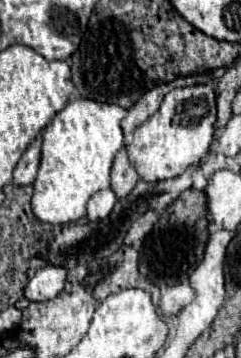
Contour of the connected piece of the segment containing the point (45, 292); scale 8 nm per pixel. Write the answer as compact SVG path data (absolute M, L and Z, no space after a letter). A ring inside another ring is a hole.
M43 267L35 273L35 277L25 285L23 293L29 301L49 301L53 299L65 285L67 271L63 267Z

